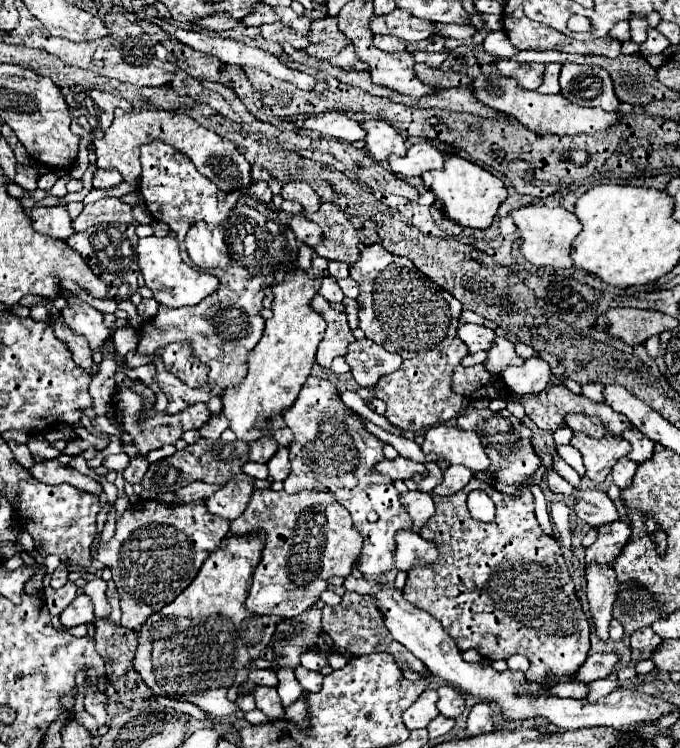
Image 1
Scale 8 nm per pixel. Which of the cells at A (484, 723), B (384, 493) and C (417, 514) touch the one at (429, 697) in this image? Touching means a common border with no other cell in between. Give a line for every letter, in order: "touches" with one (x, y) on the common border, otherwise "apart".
A: apart
B: apart
C: apart

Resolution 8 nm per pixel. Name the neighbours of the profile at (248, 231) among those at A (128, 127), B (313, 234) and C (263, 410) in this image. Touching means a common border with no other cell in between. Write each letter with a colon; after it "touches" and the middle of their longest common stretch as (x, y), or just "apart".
A: touches (189, 159)
B: touches (293, 231)
C: touches (247, 358)

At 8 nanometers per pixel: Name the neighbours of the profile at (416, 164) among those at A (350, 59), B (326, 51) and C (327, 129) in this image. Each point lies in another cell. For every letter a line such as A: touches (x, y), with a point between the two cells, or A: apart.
A: apart
B: apart
C: apart

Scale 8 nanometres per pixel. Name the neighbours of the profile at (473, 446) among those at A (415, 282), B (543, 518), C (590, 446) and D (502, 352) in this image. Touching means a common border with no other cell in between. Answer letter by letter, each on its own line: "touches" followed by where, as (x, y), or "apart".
A: touches (436, 425)
B: apart
C: apart
D: apart

